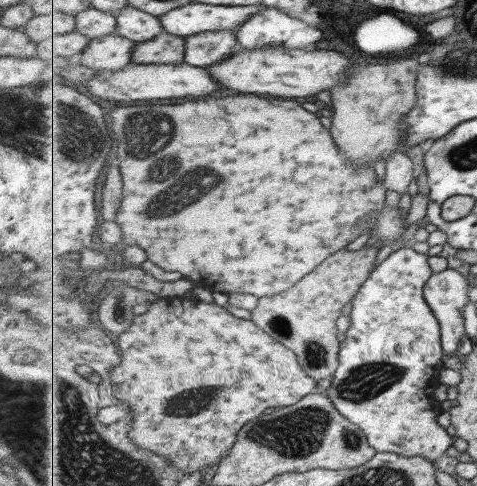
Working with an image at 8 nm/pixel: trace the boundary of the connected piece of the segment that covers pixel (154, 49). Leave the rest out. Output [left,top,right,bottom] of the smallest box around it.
[132,32,186,64]

